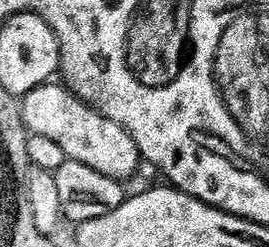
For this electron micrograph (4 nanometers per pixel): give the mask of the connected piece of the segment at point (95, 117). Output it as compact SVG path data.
M44 85L22 96L21 108L26 130L31 135L54 141L60 149L65 149L68 159L89 165L89 169L97 169L97 173L105 173L105 177L120 181L133 178L141 164L133 137L129 137L121 125L109 121L101 112L94 111L72 95L66 86L55 86Z

